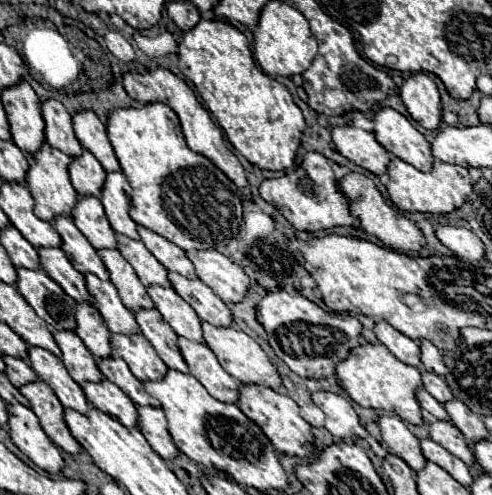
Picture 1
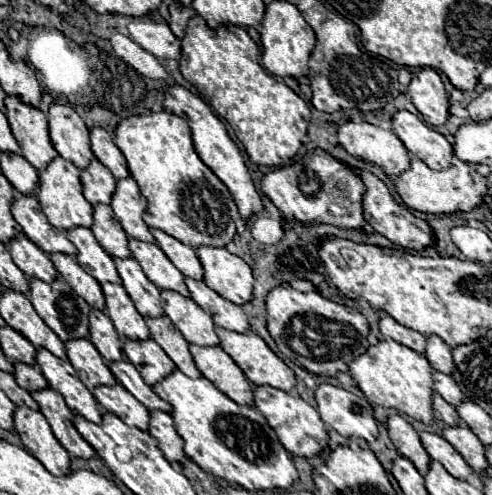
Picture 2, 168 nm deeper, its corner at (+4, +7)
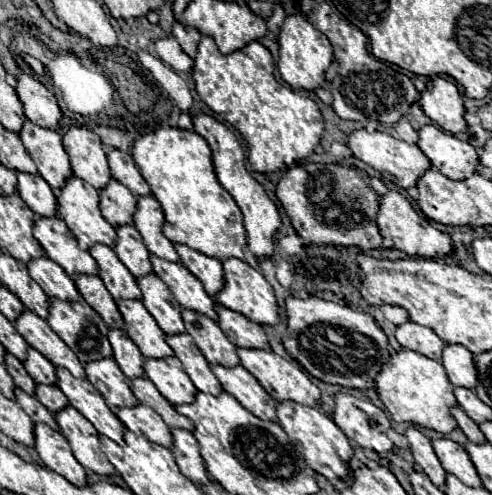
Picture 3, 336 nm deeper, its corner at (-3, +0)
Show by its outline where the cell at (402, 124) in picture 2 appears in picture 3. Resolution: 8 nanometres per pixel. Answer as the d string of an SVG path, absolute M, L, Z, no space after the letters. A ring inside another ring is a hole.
M436 125L420 127L416 145L430 159L432 167L452 181L468 179L476 171L476 149L470 143L464 143L454 135L444 133Z

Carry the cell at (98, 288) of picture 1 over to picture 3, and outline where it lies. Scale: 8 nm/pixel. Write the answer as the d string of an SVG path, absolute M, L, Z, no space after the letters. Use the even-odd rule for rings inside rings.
M116 299L116 305L124 317L126 333L136 343L144 357L168 357L172 349L164 341L164 331L156 325L154 317L138 299Z

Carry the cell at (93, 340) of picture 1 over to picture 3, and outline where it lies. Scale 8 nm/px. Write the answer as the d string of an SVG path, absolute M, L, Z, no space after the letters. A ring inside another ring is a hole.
M110 329L108 333L108 339L110 339L110 345L112 345L112 355L114 355L114 361L118 363L118 367L122 369L122 373L128 377L128 379L134 379L134 377L142 377L144 375L144 355L140 353L140 349L132 343L132 339L126 335L124 329Z

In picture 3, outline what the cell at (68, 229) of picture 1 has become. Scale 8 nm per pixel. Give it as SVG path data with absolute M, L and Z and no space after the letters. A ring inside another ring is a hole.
M96 243L88 251L96 259L98 275L114 299L140 299L142 297L134 275L124 267L124 263L120 263L116 253L108 245Z

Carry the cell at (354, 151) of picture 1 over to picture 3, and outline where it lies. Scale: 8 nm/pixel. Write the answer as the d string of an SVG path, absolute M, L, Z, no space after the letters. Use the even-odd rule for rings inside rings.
M366 129L354 131L348 137L348 147L350 147L350 151L352 151L354 157L358 157L360 161L368 163L370 167L374 167L376 171L380 171L382 175L394 175L394 177L398 177L398 187L402 187L402 189L414 187L416 181L418 181L418 177L422 177L430 169L428 157L416 145L410 145L406 141L400 141L400 139L394 139L388 133L380 133L380 131L368 133Z

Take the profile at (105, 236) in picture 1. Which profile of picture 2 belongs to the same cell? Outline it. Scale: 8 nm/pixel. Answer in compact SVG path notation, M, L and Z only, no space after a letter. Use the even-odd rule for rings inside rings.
M97 204L93 214L93 234L97 242L105 248L113 258L131 258L131 250L127 246L127 232L121 228L119 220L113 216L113 210L107 204Z

